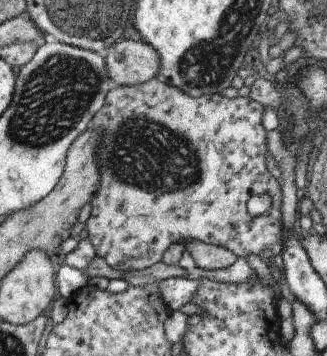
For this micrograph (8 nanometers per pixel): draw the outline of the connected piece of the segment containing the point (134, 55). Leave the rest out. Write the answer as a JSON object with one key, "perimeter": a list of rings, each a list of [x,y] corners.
{"perimeter":[[[143,39],[117,41],[104,59],[110,79],[119,85],[140,85],[160,72],[160,54]]]}

